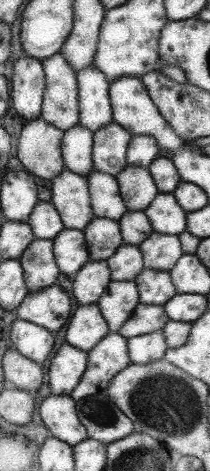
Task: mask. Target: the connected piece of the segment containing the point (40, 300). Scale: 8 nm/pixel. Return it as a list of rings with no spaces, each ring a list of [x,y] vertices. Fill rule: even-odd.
[[[51,285],[37,291],[28,291],[16,308],[16,318],[41,326],[52,334],[69,318],[71,300],[59,287]]]

